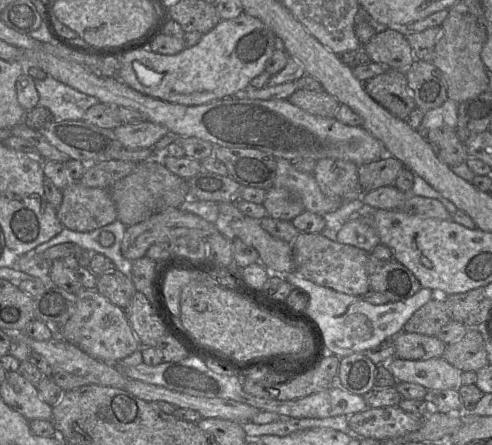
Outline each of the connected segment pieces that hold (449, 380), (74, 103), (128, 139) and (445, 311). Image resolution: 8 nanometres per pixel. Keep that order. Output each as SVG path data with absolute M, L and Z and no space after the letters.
M393 357L387 362L387 369L397 382L417 383L430 392L458 390L462 386L462 371L442 357L428 360L403 360Z
M51 76L35 80L39 105L52 113L55 121L82 120L86 111L99 100L82 93Z
M149 121L122 124L113 131L125 149L154 148L155 143L169 133L165 126Z
M433 298L413 313L404 331L434 336L450 321L451 314L444 298Z

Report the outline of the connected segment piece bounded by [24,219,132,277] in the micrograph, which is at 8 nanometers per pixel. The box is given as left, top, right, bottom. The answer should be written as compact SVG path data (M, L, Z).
M115 220L113 223L90 232L77 232L67 228L49 241L42 243L28 251L26 256L42 254L45 250L58 244L71 242L82 249L94 251L108 257L115 264L116 270L131 277L132 261L126 259L121 253L121 242L127 226Z

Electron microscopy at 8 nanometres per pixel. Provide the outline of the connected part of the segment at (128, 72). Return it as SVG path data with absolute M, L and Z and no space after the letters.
M241 13L238 17L229 19L229 20L221 20L213 29L211 29L209 32L203 34L202 38L200 41L189 48L184 48L181 52L174 54L174 55L162 55L159 53L155 53L149 49L140 49L140 50L135 50L132 51L122 57L120 57L120 63L121 63L121 68L118 73L118 78L128 85L129 87L133 88L134 90L166 101L166 102L171 102L171 103L176 103L176 104L182 104L182 105L187 105L187 106L194 106L194 105L201 105L201 104L206 104L209 103L213 100L229 97L231 95L234 95L238 91L244 89L246 86L249 85L250 81L262 73L265 70L266 62L272 55L273 51L275 50L275 40L276 40L276 35L275 33L270 30L261 20L249 16L245 13Z

